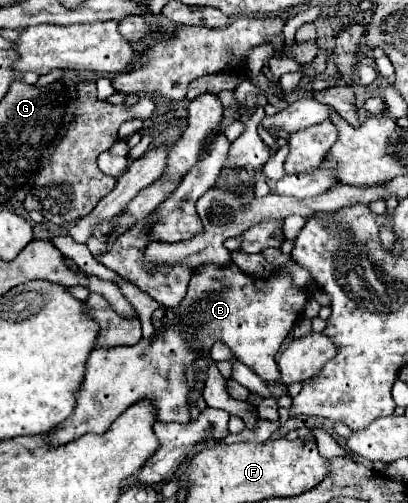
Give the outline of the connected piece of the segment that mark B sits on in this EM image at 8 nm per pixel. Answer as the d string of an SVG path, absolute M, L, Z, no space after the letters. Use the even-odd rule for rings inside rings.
M205 264L197 268L191 276L187 296L181 300L177 308L173 308L173 326L163 326L163 330L155 330L151 338L141 338L135 346L113 346L113 348L95 348L87 360L83 390L77 396L77 410L59 424L51 434L51 444L59 446L69 440L75 440L87 432L103 434L109 426L135 402L147 398L157 408L157 416L161 422L189 422L191 420L191 406L189 406L189 384L185 370L189 364L195 364L201 354L209 354L211 346L219 340L227 344L234 356L243 364L261 374L261 380L269 384L277 384L279 370L275 364L275 354L279 352L283 340L287 338L289 330L303 314L303 308L309 300L309 294L303 288L295 288L291 284L291 276L287 272L279 272L267 278L249 276L239 270L235 264L229 266L215 266Z

